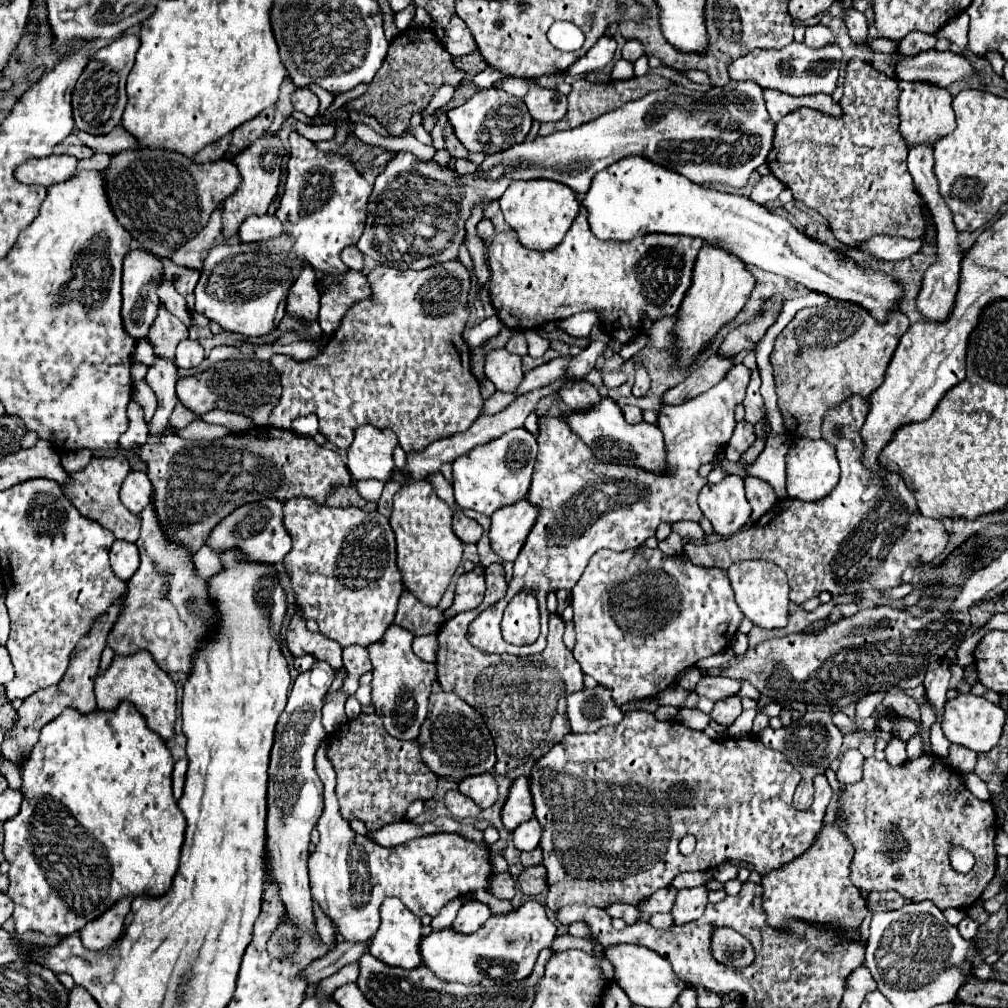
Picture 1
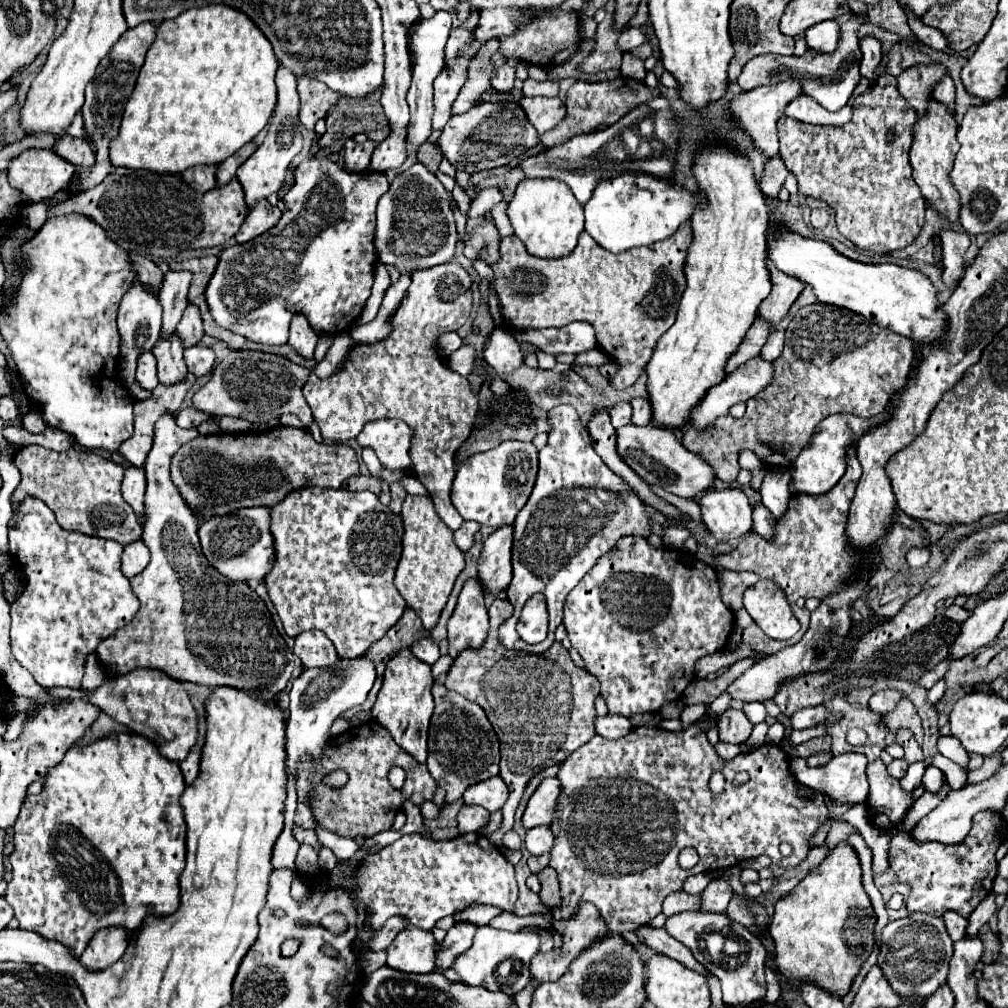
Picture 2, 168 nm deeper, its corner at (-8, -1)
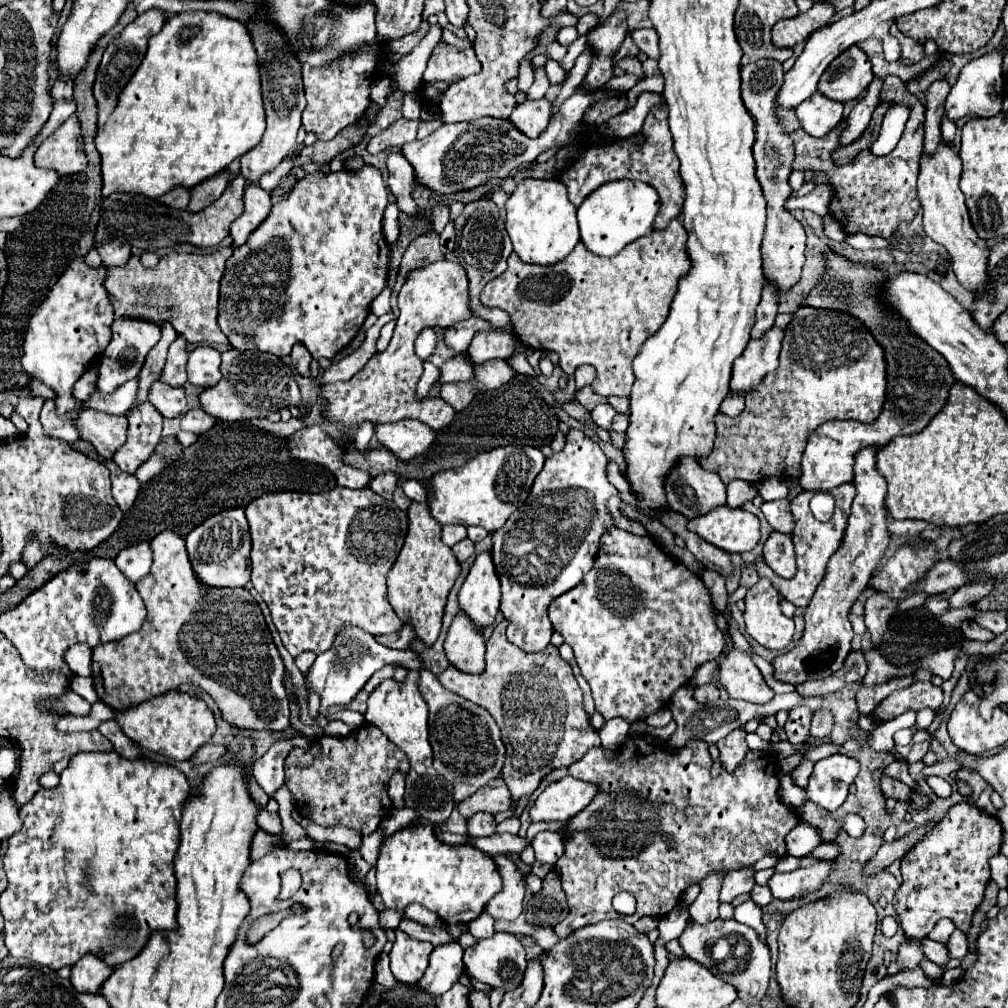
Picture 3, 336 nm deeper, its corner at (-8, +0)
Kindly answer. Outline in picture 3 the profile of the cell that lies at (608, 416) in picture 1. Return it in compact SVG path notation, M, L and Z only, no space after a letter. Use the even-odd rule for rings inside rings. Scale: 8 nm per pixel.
M680 458L674 464L674 470L670 470L670 474L666 474L664 478L664 490L666 490L666 500L668 506L680 514L684 514L686 518L696 518L700 514L710 512L716 506L726 504L726 486L722 484L720 476L716 472L704 470L696 458Z

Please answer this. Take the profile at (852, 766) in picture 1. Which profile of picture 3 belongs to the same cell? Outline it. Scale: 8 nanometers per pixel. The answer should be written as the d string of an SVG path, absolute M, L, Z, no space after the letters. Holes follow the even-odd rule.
M834 754L816 762L810 782L806 786L808 798L812 802L818 802L824 810L836 812L846 800L858 772L860 762L844 754Z

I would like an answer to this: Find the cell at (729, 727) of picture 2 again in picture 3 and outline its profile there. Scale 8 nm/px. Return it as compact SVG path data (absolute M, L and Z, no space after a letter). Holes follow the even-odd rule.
M738 728L734 730L730 736L722 738L722 742L716 742L718 750L720 750L720 758L722 758L722 766L726 770L734 770L746 756L748 746L746 746L746 730Z

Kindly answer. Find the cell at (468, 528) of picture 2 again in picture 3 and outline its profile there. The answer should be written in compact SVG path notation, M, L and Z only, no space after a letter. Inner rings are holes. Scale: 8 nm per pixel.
M464 538L462 542L456 542L452 546L452 552L458 558L458 562L464 562L464 560L468 560L474 554L474 542L470 538Z

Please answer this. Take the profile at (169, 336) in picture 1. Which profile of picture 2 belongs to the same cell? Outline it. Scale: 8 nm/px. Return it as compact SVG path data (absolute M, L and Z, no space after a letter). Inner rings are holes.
M162 339L154 345L152 355L158 363L158 383L160 385L176 385L186 381L186 363L182 359L182 343L178 339L170 339L170 343L162 343Z

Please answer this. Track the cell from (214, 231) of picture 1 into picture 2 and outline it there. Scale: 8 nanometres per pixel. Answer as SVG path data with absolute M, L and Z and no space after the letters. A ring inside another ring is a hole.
M170 271L164 275L164 283L158 293L158 301L164 309L160 339L170 339L174 335L176 325L182 319L184 309L188 307L186 301L188 287L190 287L190 275L186 275L186 271L178 271L178 273Z

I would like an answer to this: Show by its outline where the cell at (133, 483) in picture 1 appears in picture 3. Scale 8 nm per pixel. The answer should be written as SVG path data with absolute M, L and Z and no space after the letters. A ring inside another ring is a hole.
M114 462L106 464L110 468L110 478L112 478L112 496L118 502L118 506L126 512L134 504L134 498L138 496L140 490L140 480L134 474L124 474Z

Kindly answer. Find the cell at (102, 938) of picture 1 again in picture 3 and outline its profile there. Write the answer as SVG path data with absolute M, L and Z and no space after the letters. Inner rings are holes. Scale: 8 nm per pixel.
M86 954L78 964L72 966L72 976L70 982L78 992L92 992L96 994L104 980L112 974L112 966L106 964L102 958L96 954Z

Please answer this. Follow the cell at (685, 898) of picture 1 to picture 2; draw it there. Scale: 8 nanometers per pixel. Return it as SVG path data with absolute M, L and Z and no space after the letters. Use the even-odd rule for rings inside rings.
M724 879L710 881L710 885L702 893L702 911L724 913L732 895L734 895L734 891L728 881L724 881Z

